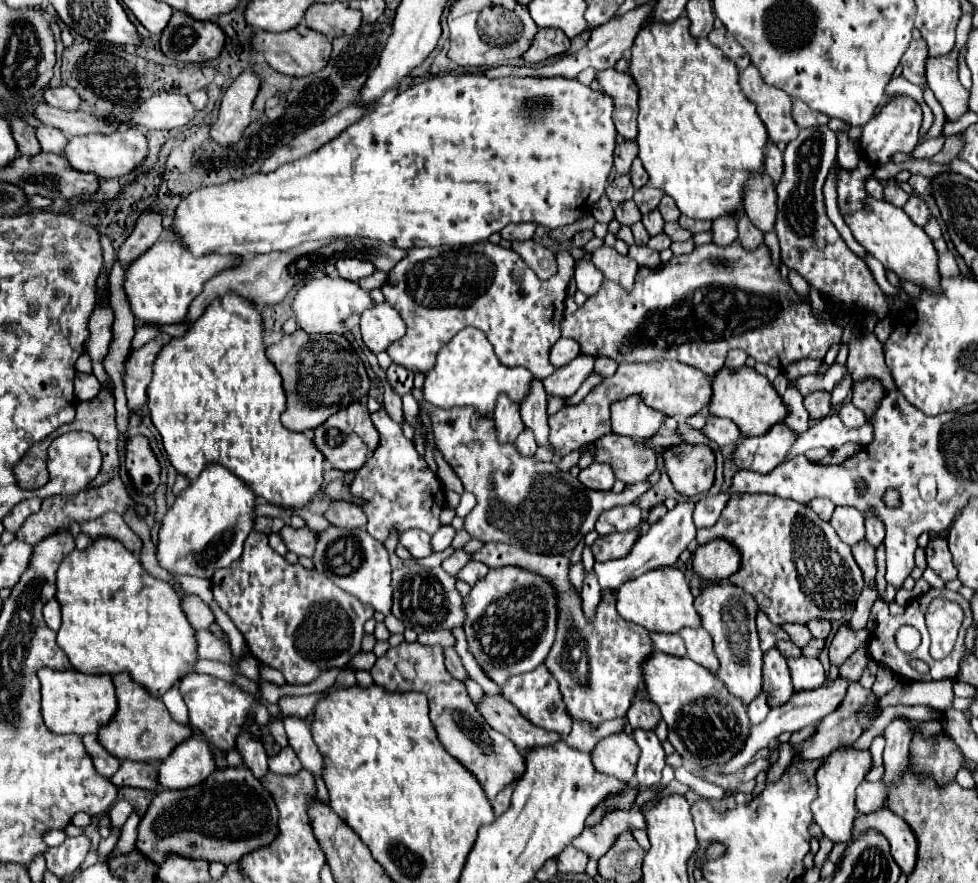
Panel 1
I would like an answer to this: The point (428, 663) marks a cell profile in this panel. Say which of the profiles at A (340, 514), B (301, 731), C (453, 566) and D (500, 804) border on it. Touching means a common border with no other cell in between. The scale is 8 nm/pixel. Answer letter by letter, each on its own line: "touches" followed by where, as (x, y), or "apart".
A: apart
B: apart
C: apart
D: touches (502, 789)

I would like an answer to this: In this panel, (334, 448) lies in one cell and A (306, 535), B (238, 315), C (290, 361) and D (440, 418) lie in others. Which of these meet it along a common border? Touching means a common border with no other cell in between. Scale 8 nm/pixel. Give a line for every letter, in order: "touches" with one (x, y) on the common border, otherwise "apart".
A: apart
B: touches (318, 449)
C: touches (335, 412)
D: apart

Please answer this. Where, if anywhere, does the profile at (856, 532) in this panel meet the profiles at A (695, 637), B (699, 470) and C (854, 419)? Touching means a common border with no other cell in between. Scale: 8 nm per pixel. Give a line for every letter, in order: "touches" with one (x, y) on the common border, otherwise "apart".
A: apart
B: apart
C: apart

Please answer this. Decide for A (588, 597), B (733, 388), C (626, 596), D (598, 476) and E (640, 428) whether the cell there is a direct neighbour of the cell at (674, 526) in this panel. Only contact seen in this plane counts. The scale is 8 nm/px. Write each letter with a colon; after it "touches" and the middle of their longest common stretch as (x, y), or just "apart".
A: touches (598, 580)
B: apart
C: touches (643, 574)
D: apart
E: apart

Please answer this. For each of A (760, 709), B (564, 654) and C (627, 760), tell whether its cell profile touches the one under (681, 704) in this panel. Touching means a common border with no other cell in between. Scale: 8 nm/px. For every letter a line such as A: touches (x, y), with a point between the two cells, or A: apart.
A: touches (748, 716)
B: touches (640, 670)
C: apart

